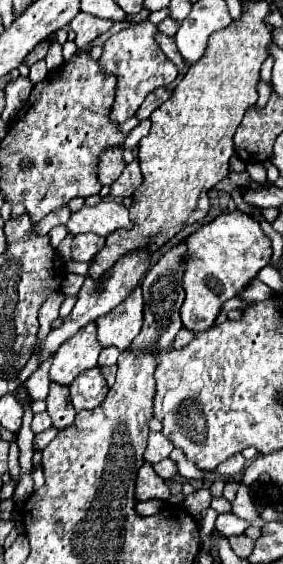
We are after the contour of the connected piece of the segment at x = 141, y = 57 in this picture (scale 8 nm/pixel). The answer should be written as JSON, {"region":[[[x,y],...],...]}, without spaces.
{"region":[[[142,22],[142,24],[134,24],[128,30],[122,30],[114,36],[110,36],[106,40],[100,64],[102,68],[106,68],[106,72],[114,72],[118,76],[118,86],[116,86],[116,102],[114,108],[110,112],[110,118],[118,124],[126,122],[130,116],[134,116],[140,108],[140,104],[144,102],[144,98],[160,88],[160,86],[170,86],[176,76],[178,76],[178,68],[176,64],[172,64],[164,52],[160,50],[160,46],[154,40],[154,32],[158,28],[150,22]]]}

